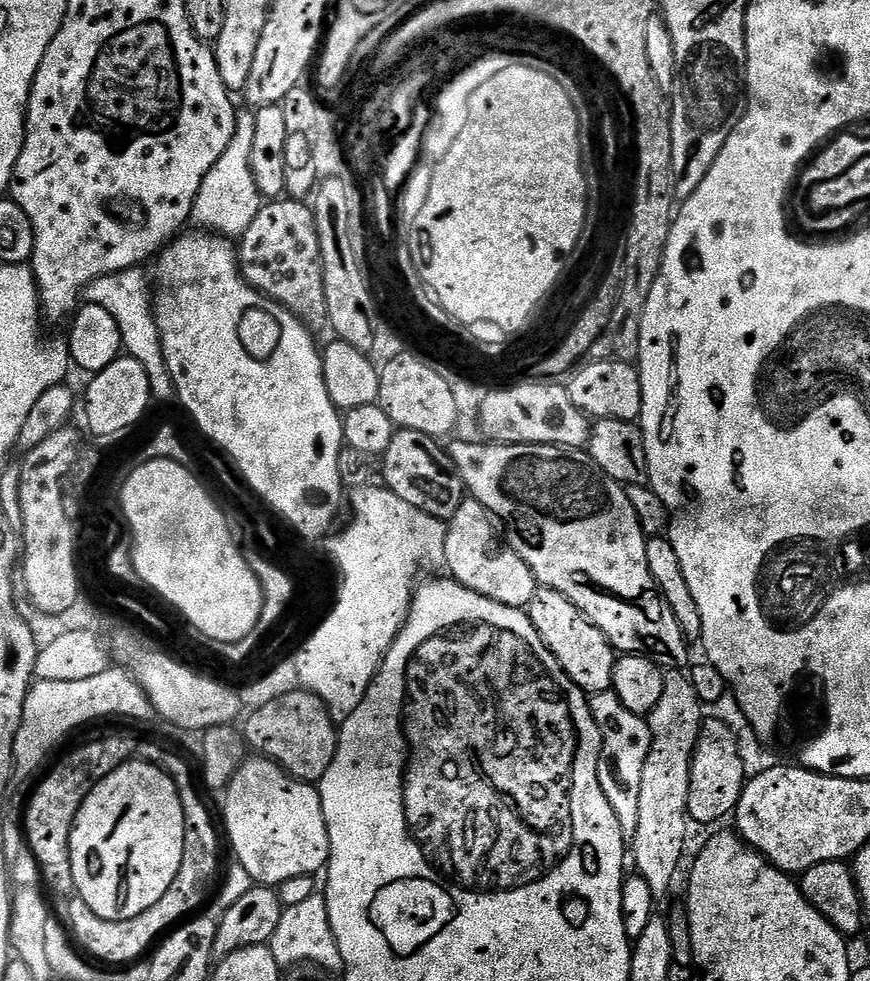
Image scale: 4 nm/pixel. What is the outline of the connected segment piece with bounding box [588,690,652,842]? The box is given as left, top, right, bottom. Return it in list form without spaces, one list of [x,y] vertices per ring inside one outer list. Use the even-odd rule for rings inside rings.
[[[611,690],[591,693],[588,705],[602,734],[598,782],[602,782],[602,794],[606,794],[614,814],[618,814],[618,826],[622,826],[625,841],[631,842],[634,830],[638,830],[638,797],[642,791],[642,766],[646,766],[646,754],[650,754],[650,726],[645,717],[626,710]]]

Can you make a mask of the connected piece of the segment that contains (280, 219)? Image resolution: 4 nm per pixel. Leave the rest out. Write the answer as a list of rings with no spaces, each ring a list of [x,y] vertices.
[[[276,198],[265,203],[258,210],[258,218],[246,226],[246,230],[238,238],[238,259],[240,273],[252,288],[256,288],[262,295],[269,296],[274,302],[290,310],[309,329],[325,327],[328,324],[326,310],[326,286],[324,285],[324,271],[322,270],[322,250],[318,246],[318,230],[316,216],[311,207],[300,198]]]

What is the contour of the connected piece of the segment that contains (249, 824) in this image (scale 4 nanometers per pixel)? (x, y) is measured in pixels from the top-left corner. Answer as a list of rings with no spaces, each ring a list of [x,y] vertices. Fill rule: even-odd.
[[[252,759],[256,760],[244,760],[224,796],[228,797],[222,828],[227,842],[232,843],[235,863],[246,870],[249,881],[260,886],[279,886],[290,878],[323,873],[328,867],[330,838],[319,791],[289,776],[273,760]]]

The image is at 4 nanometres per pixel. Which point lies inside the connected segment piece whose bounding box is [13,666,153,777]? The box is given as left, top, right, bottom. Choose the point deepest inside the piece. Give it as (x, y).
(53, 710)

